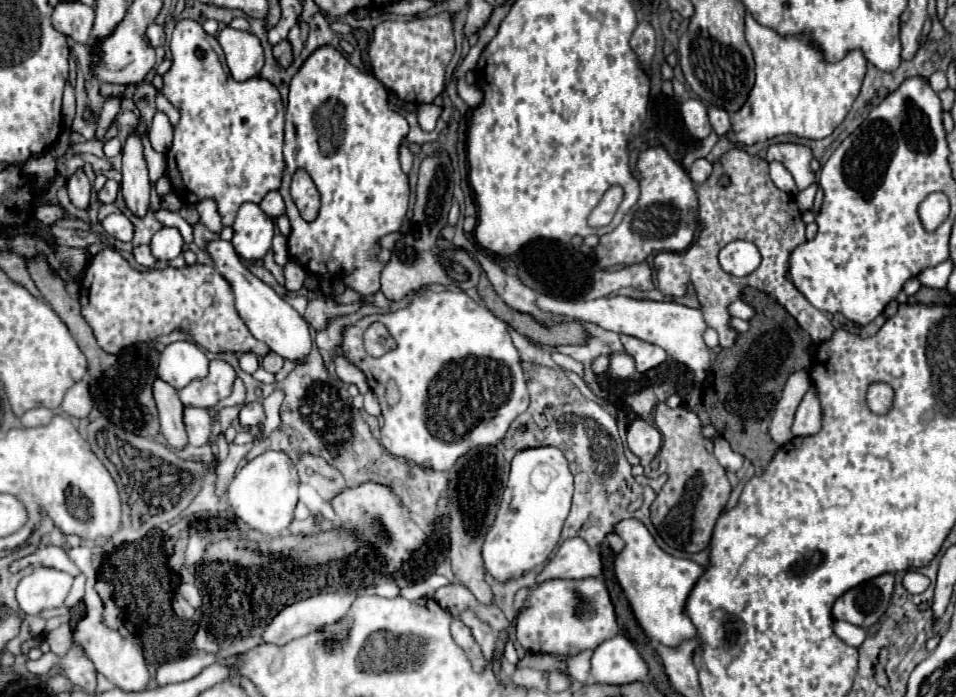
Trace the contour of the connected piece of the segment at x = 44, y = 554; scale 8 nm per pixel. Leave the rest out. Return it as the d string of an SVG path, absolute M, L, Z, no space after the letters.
M39 544L37 550L33 554L27 554L19 560L13 560L9 570L11 572L19 572L27 566L47 566L47 568L55 568L55 570L63 570L73 577L79 574L77 566L67 558L65 550L59 548L59 546L53 546L53 544Z

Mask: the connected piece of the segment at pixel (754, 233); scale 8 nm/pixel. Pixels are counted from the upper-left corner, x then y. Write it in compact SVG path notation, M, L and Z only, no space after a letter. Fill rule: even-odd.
M731 148L713 164L713 174L705 184L699 186L697 194L699 220L703 224L703 230L697 242L693 242L687 250L661 252L655 256L659 290L669 296L681 296L687 290L687 282L693 282L705 322L709 328L717 330L719 344L723 348L731 348L735 344L735 338L739 336L739 332L731 326L729 304L735 302L747 286L774 294L777 302L785 306L788 313L811 336L814 344L820 345L829 340L835 332L831 320L826 313L807 302L805 296L785 278L789 254L807 240L805 222L801 220L801 212L795 204L795 198L773 184L769 176L769 162L759 156L751 156L741 148ZM721 176L729 178L727 186L719 184ZM733 240L753 242L761 254L759 268L749 276L737 278L733 274L727 274L717 262L719 250Z

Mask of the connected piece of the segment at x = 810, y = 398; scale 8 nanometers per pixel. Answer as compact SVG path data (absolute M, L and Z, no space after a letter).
M811 388L795 414L795 422L793 422L793 436L811 436L817 434L821 430L823 424L823 410L821 410L821 402L819 402L819 394L815 388Z

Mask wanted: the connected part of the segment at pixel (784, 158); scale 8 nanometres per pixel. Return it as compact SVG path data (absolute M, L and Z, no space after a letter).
M781 142L781 144L771 144L767 148L767 160L781 162L793 176L795 184L799 190L811 186L815 182L815 174L809 168L813 160L813 152L809 146L795 144L795 142Z

